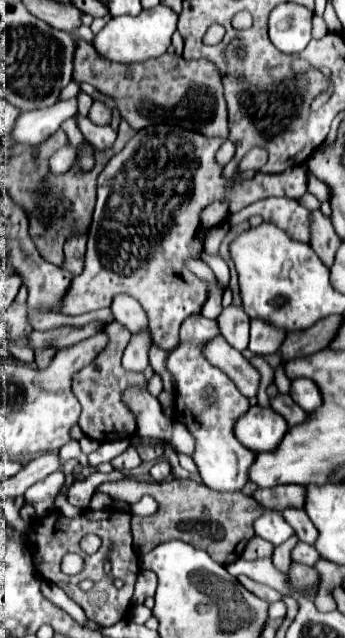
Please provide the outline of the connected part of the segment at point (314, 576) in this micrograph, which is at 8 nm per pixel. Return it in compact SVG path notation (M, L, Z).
M292 563L288 575L290 575L290 583L292 583L294 587L318 585L318 571L316 571L316 569L310 569L310 567L306 567L306 565Z

